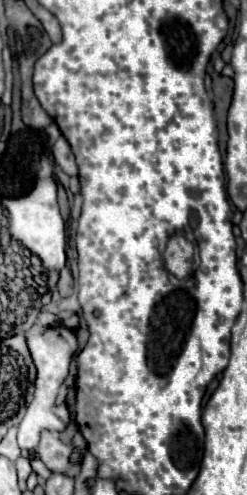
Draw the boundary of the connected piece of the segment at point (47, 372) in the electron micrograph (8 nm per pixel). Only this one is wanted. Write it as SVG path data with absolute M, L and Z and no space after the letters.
M34 325L28 333L28 347L30 347L30 353L32 353L32 359L36 363L36 369L38 369L38 377L36 377L36 393L34 393L34 399L32 403L28 405L28 411L26 411L26 417L22 419L20 427L18 427L18 445L20 449L24 451L34 451L36 445L38 445L38 437L44 429L50 429L50 431L64 431L66 425L60 421L58 417L58 405L56 405L56 397L58 397L58 389L60 385L64 383L64 379L68 377L70 373L70 363L72 363L72 357L78 353L78 341L76 341L76 335L74 331L66 329L64 325L60 325L60 331L54 329L54 327L40 327L40 325Z

